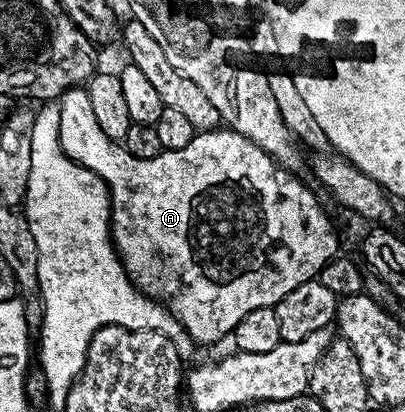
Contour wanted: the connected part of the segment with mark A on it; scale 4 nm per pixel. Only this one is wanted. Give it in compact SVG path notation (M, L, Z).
M87 87L71 88L67 94L59 97L60 106L60 149L75 164L88 168L98 178L104 180L112 197L112 242L120 260L124 264L130 282L139 292L152 300L159 300L169 312L179 320L180 325L188 332L188 337L197 345L216 344L223 336L231 337L236 330L236 321L246 318L250 310L275 308L290 290L298 290L300 283L319 277L321 270L341 251L340 240L336 237L336 228L330 217L324 213L320 200L299 179L299 175L290 173L281 164L276 163L266 150L259 148L250 138L232 131L227 126L220 126L215 131L201 131L182 150L165 150L158 158L134 158L119 140L106 138L102 126L94 118Z

